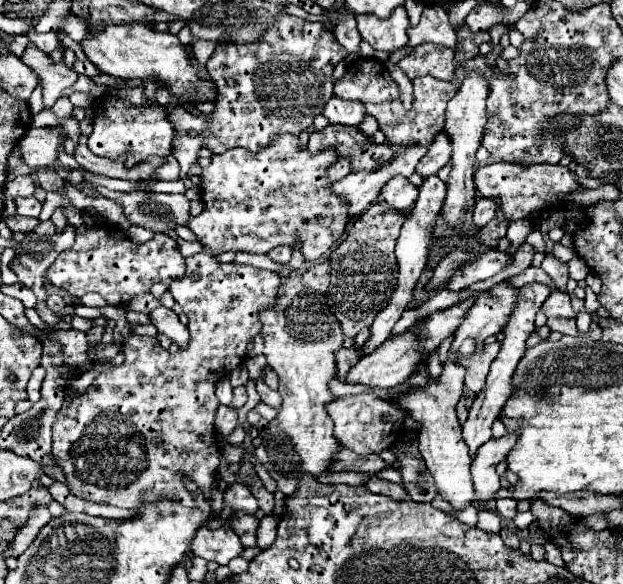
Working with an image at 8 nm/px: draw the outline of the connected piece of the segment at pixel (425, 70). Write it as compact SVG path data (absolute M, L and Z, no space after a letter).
M422 43L414 47L414 51L404 57L398 67L408 77L422 77L432 75L442 81L454 81L456 79L456 63L454 63L454 51L448 47L436 45L436 43Z

